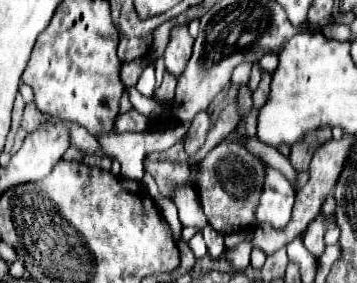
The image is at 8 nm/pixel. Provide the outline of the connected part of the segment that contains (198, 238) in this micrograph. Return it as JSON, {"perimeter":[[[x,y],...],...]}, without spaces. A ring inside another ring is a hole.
{"perimeter":[[[195,233],[195,235],[193,235],[193,239],[189,241],[189,247],[191,247],[191,251],[195,253],[195,257],[203,257],[203,255],[207,253],[207,245],[205,245],[201,233]]]}

